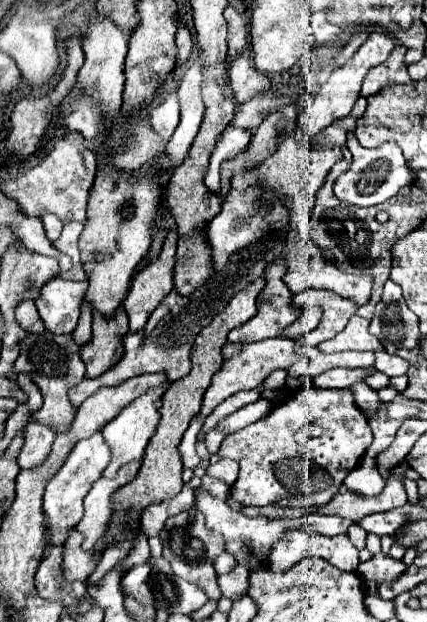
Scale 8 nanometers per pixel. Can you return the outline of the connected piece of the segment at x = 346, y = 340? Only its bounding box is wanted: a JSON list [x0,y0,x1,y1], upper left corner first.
[319,315,383,353]

